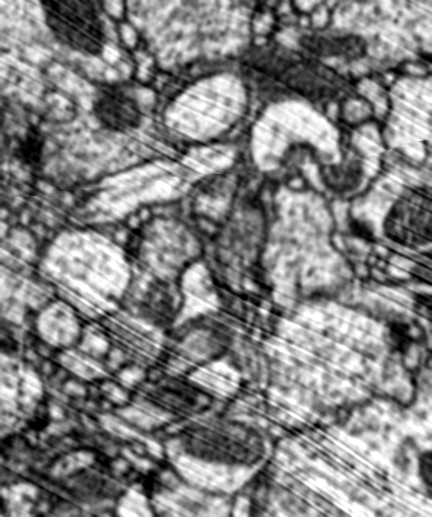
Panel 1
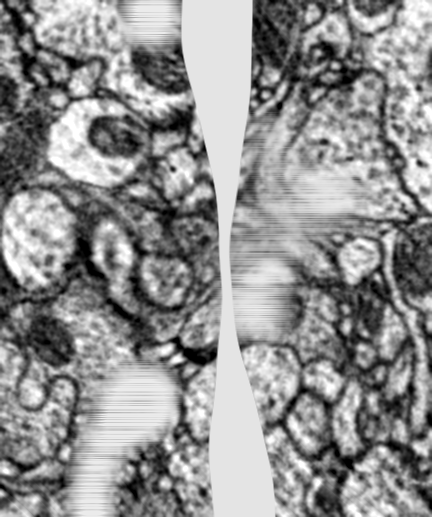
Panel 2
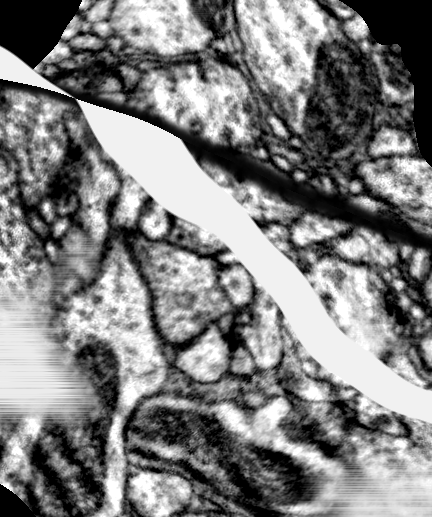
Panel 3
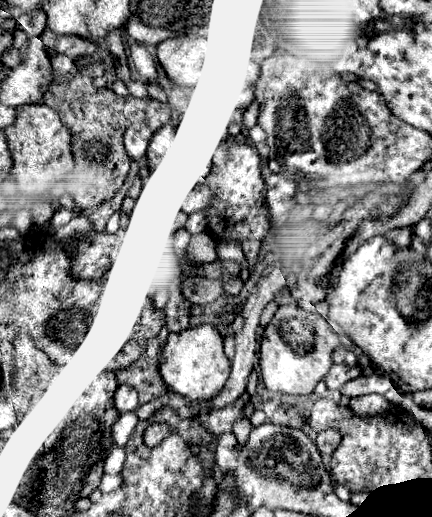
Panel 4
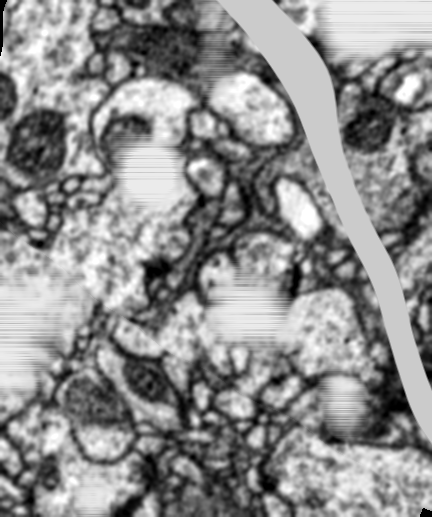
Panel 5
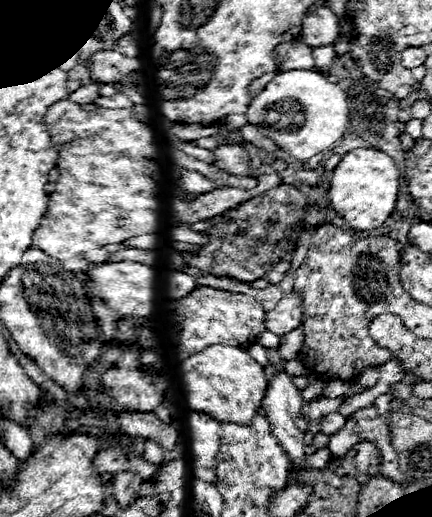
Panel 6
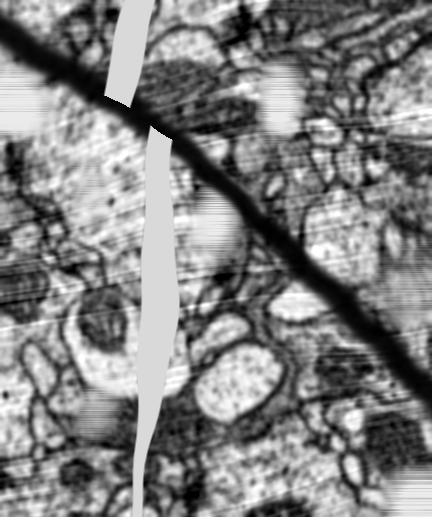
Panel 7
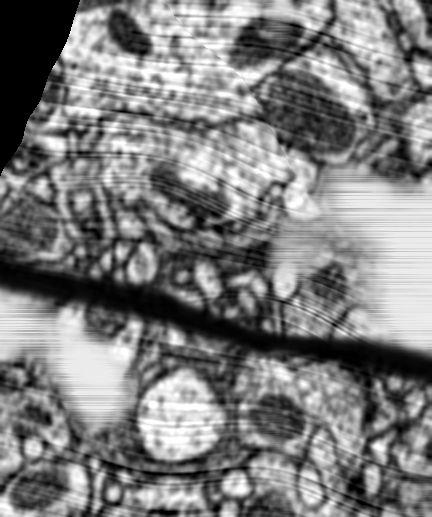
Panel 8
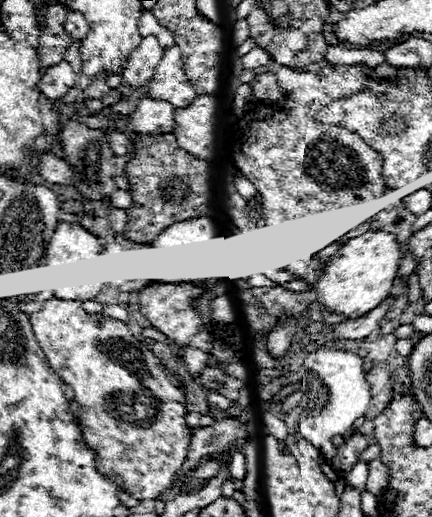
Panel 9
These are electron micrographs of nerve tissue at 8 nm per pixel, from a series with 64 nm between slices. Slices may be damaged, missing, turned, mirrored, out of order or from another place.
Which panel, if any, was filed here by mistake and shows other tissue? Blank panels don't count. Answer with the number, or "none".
3

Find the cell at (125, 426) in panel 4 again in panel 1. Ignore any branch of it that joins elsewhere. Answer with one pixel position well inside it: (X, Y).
(129, 36)

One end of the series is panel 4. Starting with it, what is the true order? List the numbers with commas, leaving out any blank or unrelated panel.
4, 9, 8, 6, 2, 1, 7, 5

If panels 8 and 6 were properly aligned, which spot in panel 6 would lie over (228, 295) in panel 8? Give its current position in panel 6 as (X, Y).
(191, 235)

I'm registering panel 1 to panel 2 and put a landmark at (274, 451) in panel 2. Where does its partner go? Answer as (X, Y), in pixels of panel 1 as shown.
(29, 283)

